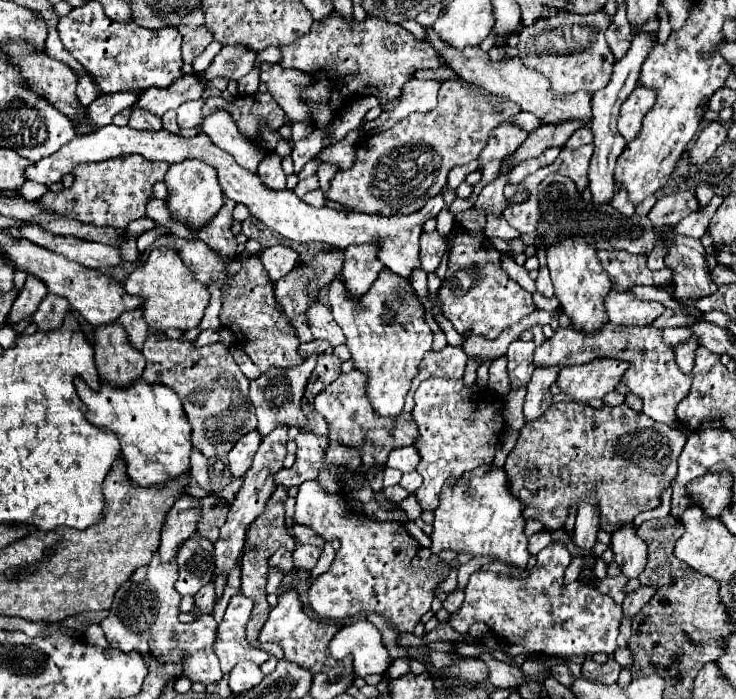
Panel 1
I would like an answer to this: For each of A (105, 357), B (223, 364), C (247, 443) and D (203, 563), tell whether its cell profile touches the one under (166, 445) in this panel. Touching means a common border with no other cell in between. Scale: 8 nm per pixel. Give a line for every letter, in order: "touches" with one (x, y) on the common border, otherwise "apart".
A: touches (117, 384)
B: touches (180, 402)
C: apart
D: apart

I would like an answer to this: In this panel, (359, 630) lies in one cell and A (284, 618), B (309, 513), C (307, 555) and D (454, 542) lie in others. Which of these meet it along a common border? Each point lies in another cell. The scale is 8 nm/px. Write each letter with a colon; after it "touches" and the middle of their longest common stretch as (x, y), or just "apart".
A: touches (330, 639)
B: touches (353, 620)
C: apart
D: apart

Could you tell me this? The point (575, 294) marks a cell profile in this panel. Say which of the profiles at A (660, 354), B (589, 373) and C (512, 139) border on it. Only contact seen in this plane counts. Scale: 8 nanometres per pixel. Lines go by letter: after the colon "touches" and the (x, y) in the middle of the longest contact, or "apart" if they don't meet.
A: touches (588, 334)
B: apart
C: apart

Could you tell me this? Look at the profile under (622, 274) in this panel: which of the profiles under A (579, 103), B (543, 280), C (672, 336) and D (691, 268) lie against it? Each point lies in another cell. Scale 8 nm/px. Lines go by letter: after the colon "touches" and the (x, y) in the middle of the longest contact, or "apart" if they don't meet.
A: apart
B: apart
C: apart
D: touches (672, 272)

